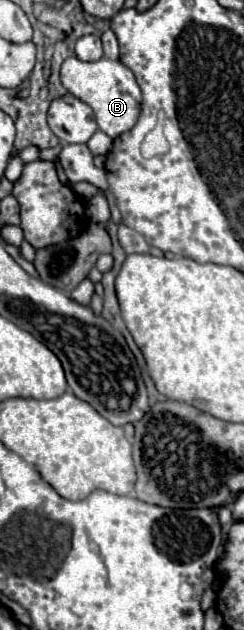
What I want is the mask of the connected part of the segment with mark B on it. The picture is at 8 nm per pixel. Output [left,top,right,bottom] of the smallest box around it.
[62,57,142,139]

